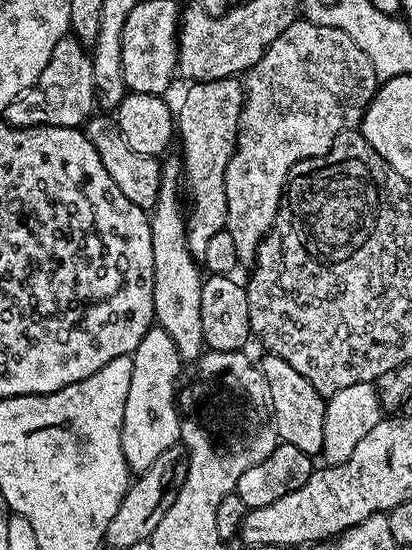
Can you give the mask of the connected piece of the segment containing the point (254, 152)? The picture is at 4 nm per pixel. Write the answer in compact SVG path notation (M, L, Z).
M308 19L291 23L267 47L267 51L247 70L243 77L245 101L241 104L241 118L237 124L237 142L227 163L225 190L227 191L227 223L231 239L235 239L238 262L256 262L257 248L269 234L277 209L281 205L281 193L285 180L297 161L309 157L321 157L333 146L333 140L344 131L344 125L357 129L361 124L369 102L377 93L379 82L371 59L359 51L359 43L335 27L320 25Z

